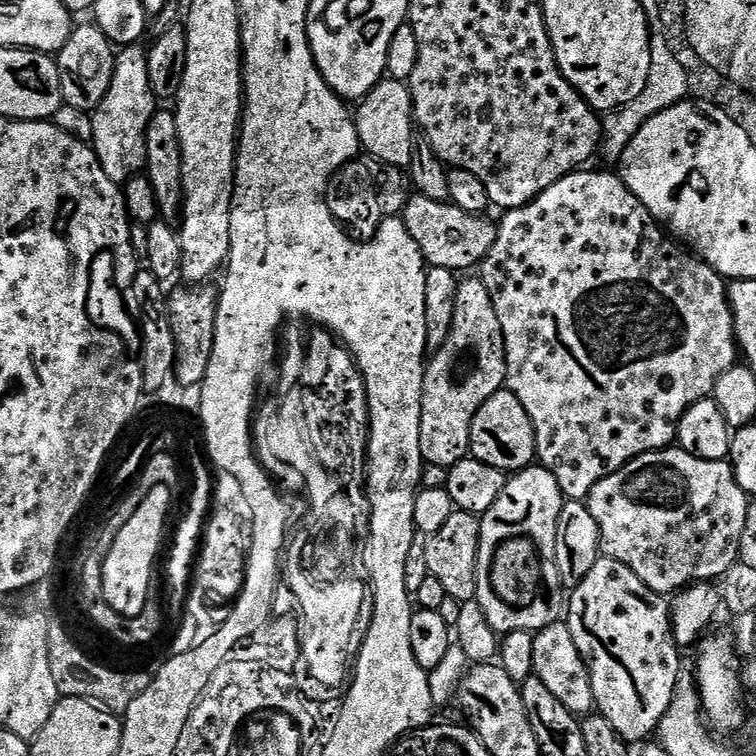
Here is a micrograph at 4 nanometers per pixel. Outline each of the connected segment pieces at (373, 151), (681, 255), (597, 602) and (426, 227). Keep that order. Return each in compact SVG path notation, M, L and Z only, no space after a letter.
M385 78L369 96L359 101L357 108L360 109L355 109L354 119L363 151L385 165L401 170L407 169L407 164L413 163L418 152L411 87L403 80Z
M588 171L571 172L554 182L554 186L547 188L525 208L509 211L505 215L508 217L504 220L504 228L502 224L503 235L505 232L508 236L520 237L509 246L508 257L504 260L504 273L494 283L494 299L496 309L500 312L508 359L507 387L526 406L532 424L536 427L539 463L556 475L569 501L583 501L598 481L626 467L634 458L675 445L676 431L680 424L682 428L682 421L689 410L699 400L713 395L716 384L737 363L736 352L738 356L736 318L725 277L717 274L706 260L681 246L665 231L661 221L652 216L650 210L628 188L623 175Z
M600 558L592 571L584 579L581 579L576 586L577 588L571 589L570 592L570 599L566 609L566 623L570 632L574 634L574 640L578 642L578 650L582 653L584 659L588 661L588 672L592 676L592 689L596 695L599 715L608 721L608 724L623 740L628 741L629 745L636 746L639 740L646 739L652 731L656 732L659 729L664 715L670 710L671 702L676 692L676 685L682 677L682 671L680 671L681 649L676 642L669 601L664 601L667 599L661 593L650 590L644 585L638 578L638 574L634 574L625 564L611 558Z
M421 194L408 200L402 211L404 225L410 230L414 242L424 252L424 259L431 267L449 268L459 273L460 268L472 268L479 260L484 260L492 252L496 244L498 228L488 221L484 214L467 212L447 200L434 201Z

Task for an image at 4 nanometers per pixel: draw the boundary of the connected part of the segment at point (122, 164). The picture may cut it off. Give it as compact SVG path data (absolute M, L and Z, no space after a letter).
M127 45L116 58L116 70L106 98L95 109L95 126L92 137L96 156L102 162L111 180L124 184L141 173L149 159L147 133L158 110L158 96L150 76L150 58L143 45Z

